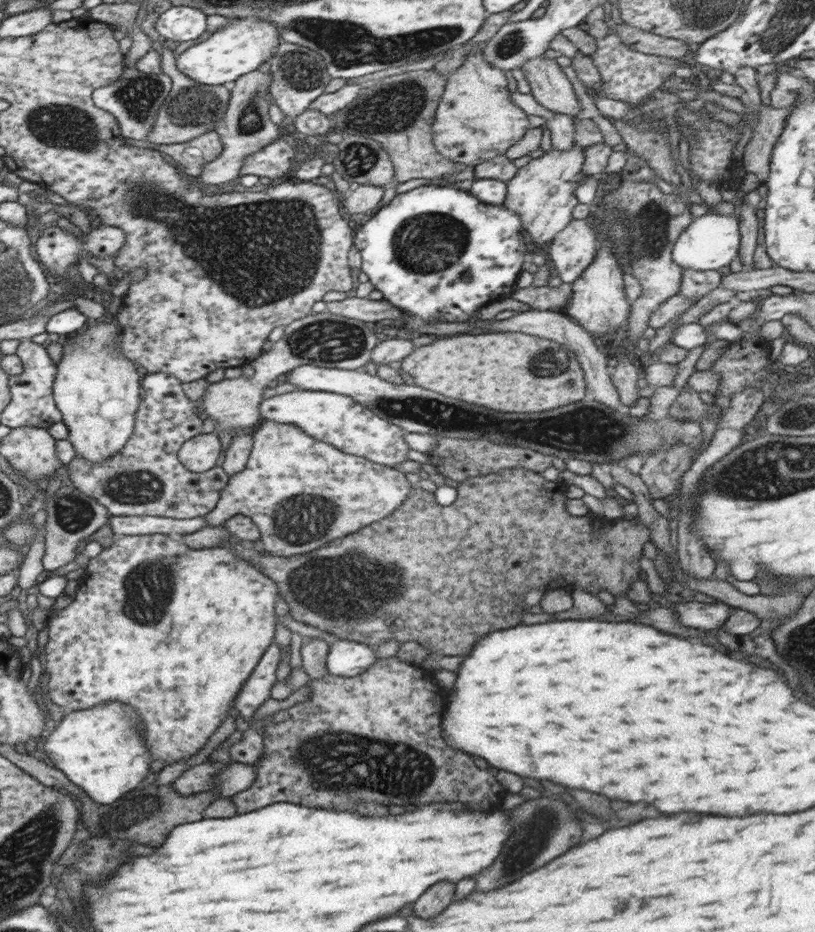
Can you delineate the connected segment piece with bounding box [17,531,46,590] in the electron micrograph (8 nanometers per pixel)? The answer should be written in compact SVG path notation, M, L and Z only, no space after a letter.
M38 531L36 539L29 546L28 554L19 569L18 586L28 590L36 585L43 577L44 570L42 559L45 553L45 533Z

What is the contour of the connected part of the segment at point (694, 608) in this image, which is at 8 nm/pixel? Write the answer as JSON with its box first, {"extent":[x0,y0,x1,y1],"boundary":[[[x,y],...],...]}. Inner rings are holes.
{"extent":[671,599,732,630],"boundary":[[[688,599],[682,604],[673,604],[671,609],[676,612],[676,618],[686,628],[711,630],[726,624],[732,613],[732,607],[724,602],[704,604]]]}

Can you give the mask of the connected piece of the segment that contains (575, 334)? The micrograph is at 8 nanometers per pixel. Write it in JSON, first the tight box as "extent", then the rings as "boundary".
{"extent":[478,309,622,409],"boundary":[[[530,309],[522,313],[516,313],[514,317],[508,320],[500,320],[500,322],[478,322],[484,324],[486,328],[494,330],[494,332],[526,332],[526,334],[534,334],[536,337],[552,340],[569,347],[575,353],[577,361],[582,364],[582,370],[585,378],[585,385],[588,391],[594,395],[594,400],[607,406],[608,409],[622,409],[616,388],[612,385],[611,376],[606,370],[608,355],[602,354],[596,346],[596,342],[592,336],[584,331],[582,326],[574,324],[572,320],[563,312],[543,311],[540,309]]]}

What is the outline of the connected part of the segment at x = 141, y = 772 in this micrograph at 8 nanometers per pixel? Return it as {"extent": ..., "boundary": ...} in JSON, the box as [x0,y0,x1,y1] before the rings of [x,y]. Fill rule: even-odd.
{"extent":[44,702,150,804],"boundary":[[[122,702],[68,712],[46,738],[44,752],[96,804],[112,804],[133,791],[148,774],[150,764],[150,756],[136,730],[134,712],[130,706],[122,706]]]}

